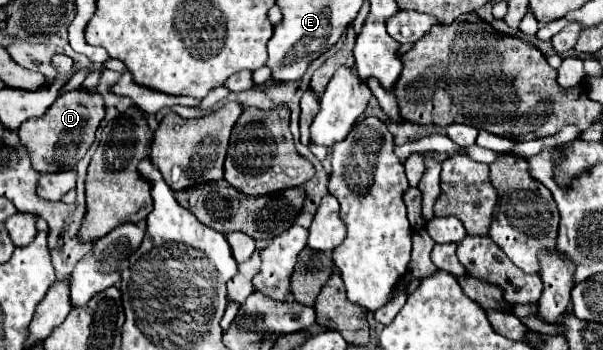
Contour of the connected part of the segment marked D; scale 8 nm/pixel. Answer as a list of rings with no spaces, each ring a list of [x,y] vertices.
[[[73,90],[61,94],[43,116],[29,118],[27,122],[23,122],[17,134],[21,138],[23,148],[27,148],[29,152],[33,170],[45,174],[45,172],[75,168],[75,164],[85,156],[89,146],[93,144],[95,130],[99,128],[103,116],[105,116],[105,108],[103,108],[103,98],[99,94]]]

